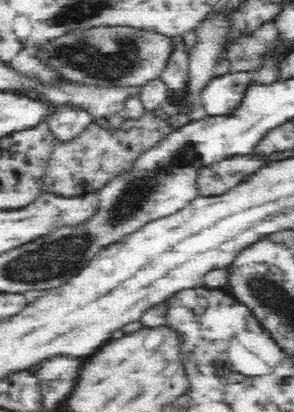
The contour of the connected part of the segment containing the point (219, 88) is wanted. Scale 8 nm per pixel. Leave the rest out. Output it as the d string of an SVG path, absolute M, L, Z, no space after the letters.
M267 59L258 72L231 72L217 75L202 91L201 100L204 112L209 116L231 114L240 102L252 82L255 84L270 83L278 80L275 64Z

